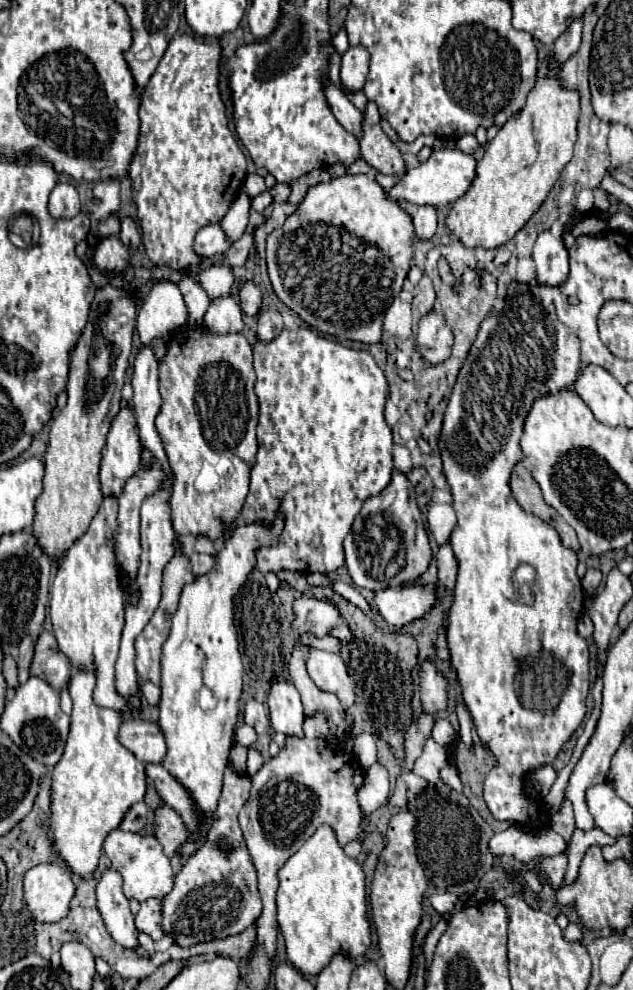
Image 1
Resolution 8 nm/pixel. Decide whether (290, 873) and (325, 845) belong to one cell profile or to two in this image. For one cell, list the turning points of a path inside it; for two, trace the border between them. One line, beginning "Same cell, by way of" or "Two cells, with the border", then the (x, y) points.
Same cell, by way of (305, 855)

